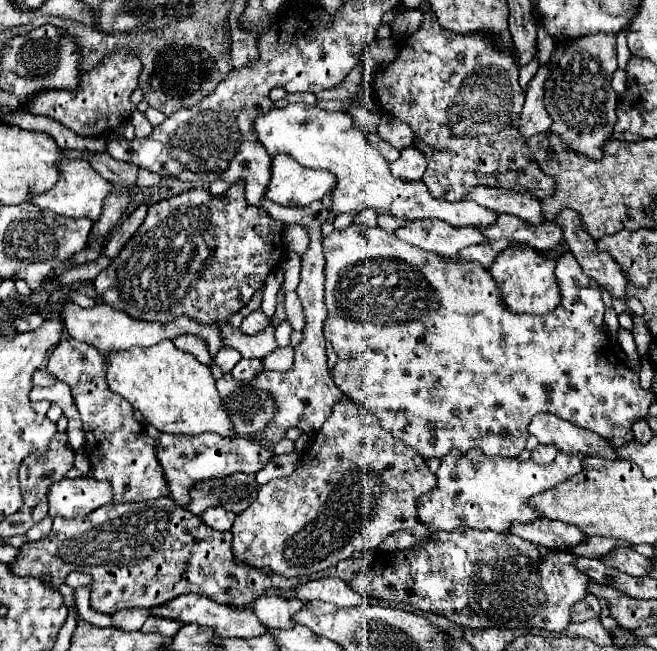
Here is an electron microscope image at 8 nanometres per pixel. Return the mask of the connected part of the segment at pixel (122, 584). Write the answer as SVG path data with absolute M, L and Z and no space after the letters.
M157 498L137 504L105 504L85 516L77 518L53 518L53 528L47 538L25 544L21 548L21 556L11 564L13 572L19 572L19 576L37 576L51 574L51 588L59 586L67 572L79 570L83 574L89 574L93 578L91 586L91 608L101 612L117 612L121 608L155 608L159 604L165 604L181 594L197 592L211 596L213 600L229 606L249 606L265 588L285 588L291 590L293 584L301 584L299 580L281 578L279 574L273 574L265 568L253 568L249 564L241 564L235 560L233 548L231 548L231 532L217 532L201 522L199 516L191 514L189 510L173 504L171 498Z

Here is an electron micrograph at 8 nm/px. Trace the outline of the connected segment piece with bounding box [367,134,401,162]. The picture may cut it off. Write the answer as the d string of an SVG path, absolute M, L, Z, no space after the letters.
M367 134L367 140L373 142L373 146L375 146L389 162L395 162L395 160L401 156L401 152L399 152L397 148L393 148L387 140L383 140L379 134Z

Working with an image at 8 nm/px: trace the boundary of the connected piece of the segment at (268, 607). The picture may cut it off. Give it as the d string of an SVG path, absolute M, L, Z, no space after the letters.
M261 596L253 604L253 610L257 612L257 618L261 618L263 624L269 628L293 628L297 622L293 616L305 606L297 598L279 598L279 596Z

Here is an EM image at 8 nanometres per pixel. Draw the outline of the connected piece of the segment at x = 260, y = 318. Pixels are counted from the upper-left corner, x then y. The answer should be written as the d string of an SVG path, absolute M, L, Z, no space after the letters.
M259 308L259 310L255 310L255 312L251 312L249 316L243 318L243 322L241 322L241 332L253 336L253 334L261 332L267 324L269 324L269 320L267 320L267 316L263 314L263 310Z

